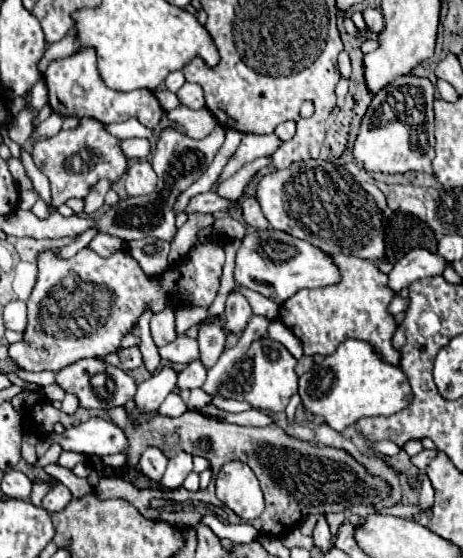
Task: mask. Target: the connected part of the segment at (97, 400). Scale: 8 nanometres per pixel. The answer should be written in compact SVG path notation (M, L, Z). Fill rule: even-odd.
M98 358L78 360L76 364L72 364L68 368L62 368L60 372L56 372L56 382L66 392L76 394L82 408L92 408L92 410L114 408L114 406L126 404L136 394L136 382L124 370L120 370L120 368L112 366L112 364L106 364L106 362L98 360ZM98 380L100 380L100 386L98 386Z

